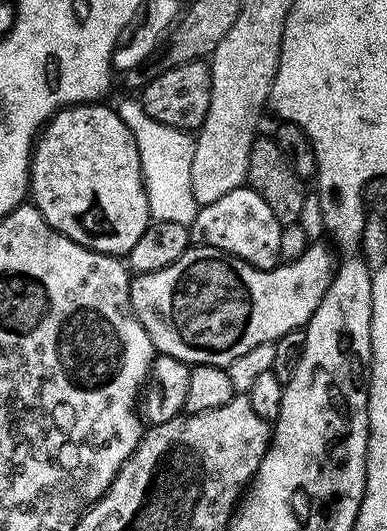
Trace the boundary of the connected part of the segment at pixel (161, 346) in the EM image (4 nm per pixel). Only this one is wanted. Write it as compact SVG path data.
M309 242L302 257L265 268L250 265L237 255L228 255L216 247L189 246L182 257L166 265L166 269L137 274L131 280L128 300L132 313L146 329L153 348L159 354L169 355L189 365L214 365L226 369L238 361L242 353L250 353L254 345L276 343L283 335L296 330L299 332L308 326L314 309L318 309L322 297L326 297L326 289L334 274L334 259L332 263L329 244L325 243Z

